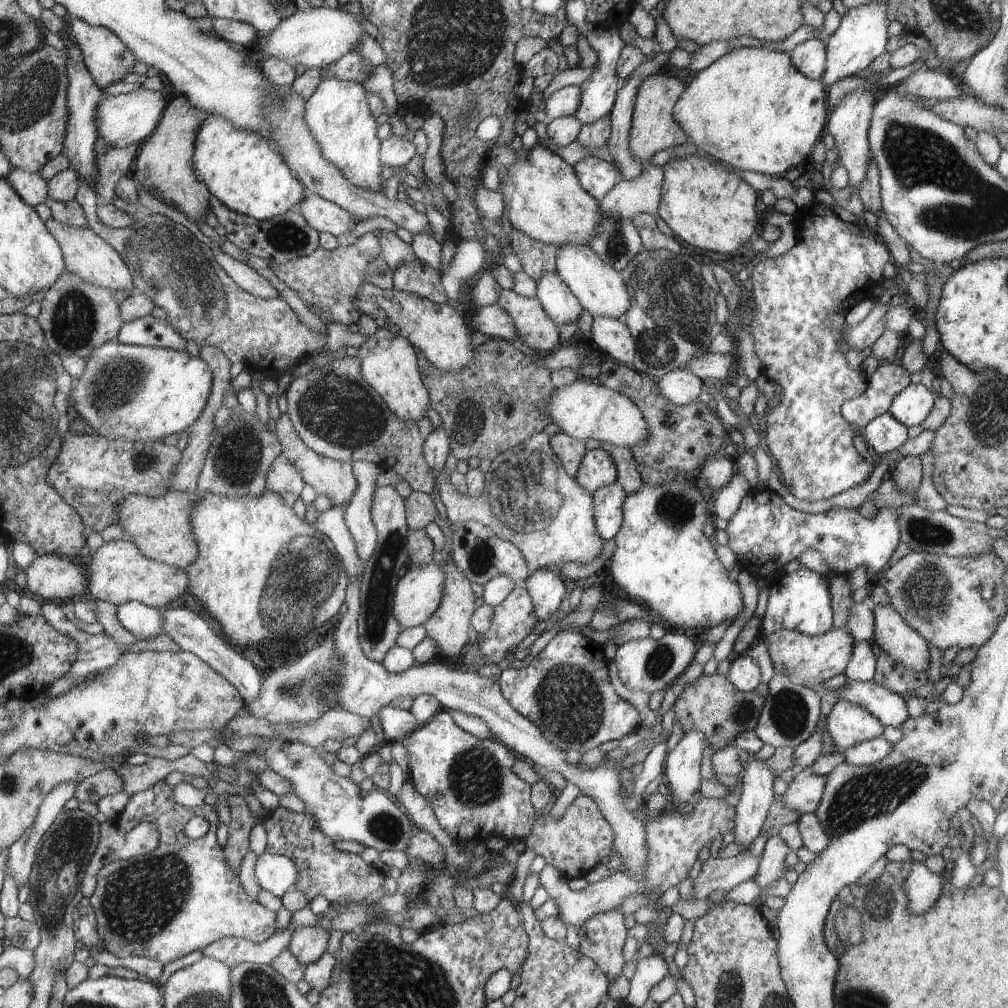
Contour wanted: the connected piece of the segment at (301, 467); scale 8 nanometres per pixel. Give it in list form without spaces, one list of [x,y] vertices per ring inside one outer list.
[[[282,413],[276,419],[273,424],[273,432],[278,436],[278,442],[282,446],[281,456],[288,458],[290,464],[294,464],[298,468],[298,472],[302,472],[304,482],[314,488],[317,496],[322,494],[329,496],[335,506],[346,504],[353,498],[353,495],[357,492],[358,484],[356,475],[353,473],[352,462],[338,461],[317,454],[300,438],[287,414]]]

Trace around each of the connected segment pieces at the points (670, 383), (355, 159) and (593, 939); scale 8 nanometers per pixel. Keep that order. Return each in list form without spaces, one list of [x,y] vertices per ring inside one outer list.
[[[675,369],[656,380],[658,392],[666,400],[670,400],[672,404],[678,404],[678,406],[685,406],[699,400],[702,388],[704,388],[702,379],[682,369]]]
[[[326,74],[326,78],[320,76],[316,90],[306,102],[306,124],[308,124],[310,132],[314,134],[314,138],[318,140],[318,144],[322,146],[322,156],[326,156],[326,160],[330,164],[334,164],[342,174],[346,174],[344,178],[348,178],[354,186],[360,186],[364,190],[380,192],[385,180],[382,176],[384,164],[380,162],[380,140],[376,136],[376,120],[372,118],[372,114],[368,110],[364,86],[355,81],[334,78],[330,74]]]
[[[619,910],[600,912],[578,928],[579,952],[589,957],[610,982],[622,976],[623,947],[628,938],[624,914]]]

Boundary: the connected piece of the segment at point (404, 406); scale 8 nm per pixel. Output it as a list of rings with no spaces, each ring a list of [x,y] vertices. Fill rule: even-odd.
[[[378,328],[372,336],[367,337],[366,342],[358,348],[357,356],[361,363],[361,372],[366,384],[372,386],[374,391],[381,395],[389,410],[392,410],[403,422],[408,422],[408,420],[418,422],[418,420],[422,420],[430,410],[429,390],[426,390],[424,380],[420,378],[421,372],[418,372],[419,363],[416,362],[416,352],[412,348],[413,343],[409,339],[398,336],[398,334],[392,334],[386,328]]]

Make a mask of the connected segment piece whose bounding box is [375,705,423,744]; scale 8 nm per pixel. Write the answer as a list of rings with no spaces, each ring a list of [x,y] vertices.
[[[388,705],[379,714],[376,714],[376,718],[380,718],[380,726],[384,731],[385,742],[393,744],[394,742],[401,742],[408,734],[412,734],[414,730],[422,728],[420,720],[409,712],[408,710],[396,709],[391,705]]]

